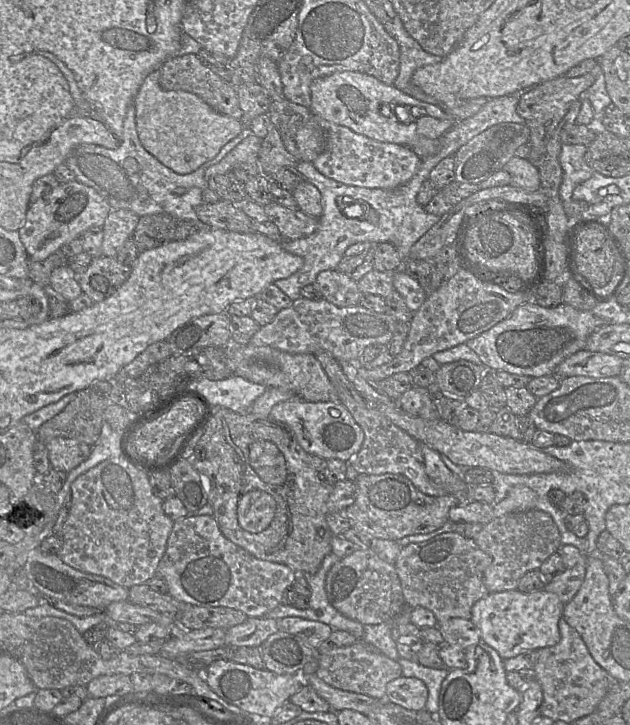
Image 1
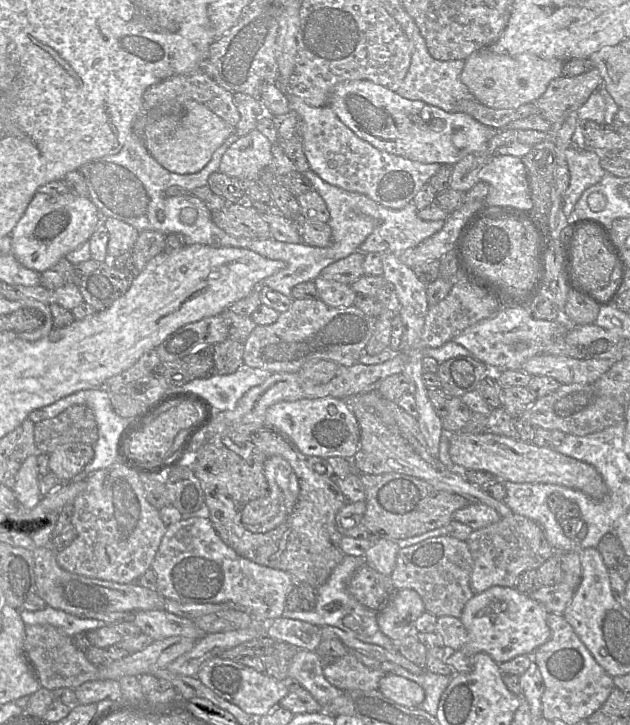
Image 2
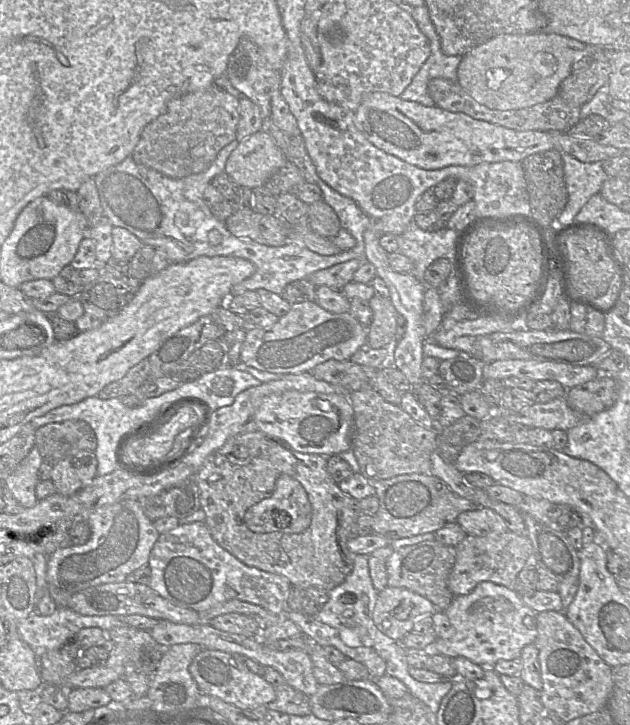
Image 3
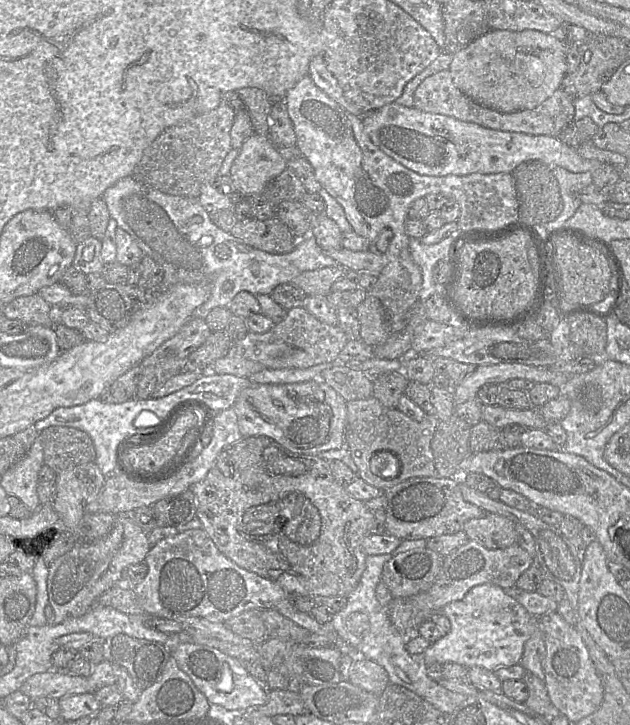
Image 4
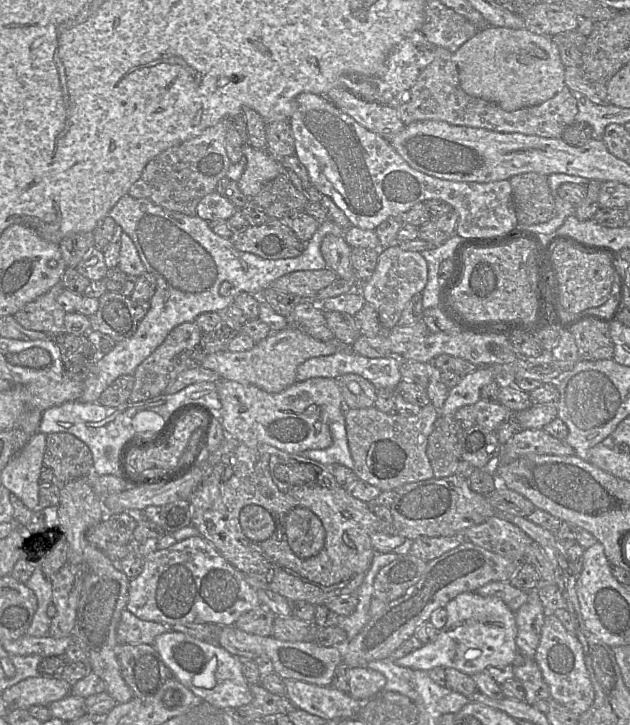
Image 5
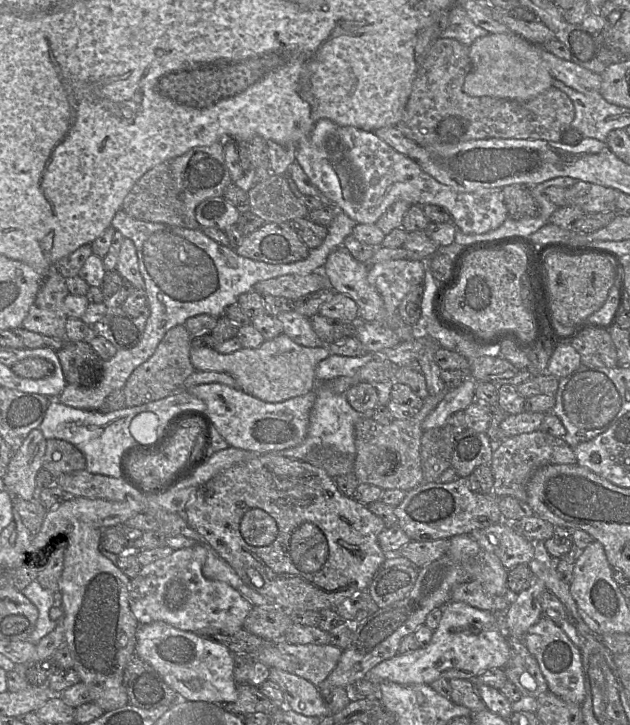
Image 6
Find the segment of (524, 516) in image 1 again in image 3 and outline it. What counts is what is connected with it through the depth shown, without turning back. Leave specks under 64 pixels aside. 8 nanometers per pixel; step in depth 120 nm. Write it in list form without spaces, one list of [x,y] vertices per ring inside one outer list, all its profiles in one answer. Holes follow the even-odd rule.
[[[511,530],[499,535],[466,535],[455,549],[455,563],[448,578],[448,588],[454,596],[467,595],[476,585],[484,581],[514,588],[515,580],[521,570],[537,567],[528,535],[518,535]]]

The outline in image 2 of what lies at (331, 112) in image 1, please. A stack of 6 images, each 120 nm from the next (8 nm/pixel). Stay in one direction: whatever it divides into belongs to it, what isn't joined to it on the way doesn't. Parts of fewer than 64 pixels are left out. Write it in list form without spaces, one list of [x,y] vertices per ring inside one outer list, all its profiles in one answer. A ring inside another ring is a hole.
[[[353,80],[337,85],[328,105],[348,128],[375,148],[423,164],[454,165],[469,154],[485,151],[489,140],[503,131],[483,125],[462,112],[448,113],[423,101],[406,99],[369,80]],[[417,113],[426,122],[441,119],[444,128],[433,131],[428,123],[414,123],[411,115]]]

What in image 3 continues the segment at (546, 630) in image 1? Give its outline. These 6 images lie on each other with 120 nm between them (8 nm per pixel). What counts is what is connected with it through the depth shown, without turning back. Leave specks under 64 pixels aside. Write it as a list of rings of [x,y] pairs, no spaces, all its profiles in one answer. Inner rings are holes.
[[[484,581],[467,595],[455,596],[444,612],[455,629],[450,639],[436,639],[432,652],[450,658],[465,657],[485,667],[494,667],[501,660],[514,660],[522,650],[535,642],[538,613],[527,606],[513,589],[490,581]]]

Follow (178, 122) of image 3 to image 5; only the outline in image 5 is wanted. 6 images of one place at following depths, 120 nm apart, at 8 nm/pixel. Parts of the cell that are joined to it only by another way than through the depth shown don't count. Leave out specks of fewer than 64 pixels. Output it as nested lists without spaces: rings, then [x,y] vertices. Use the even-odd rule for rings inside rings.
[[[223,119],[201,134],[161,152],[147,163],[141,177],[132,184],[128,194],[136,199],[148,199],[166,210],[188,216],[197,215],[196,209],[200,200],[217,191],[218,183],[226,177],[231,166],[225,140],[233,120]]]

